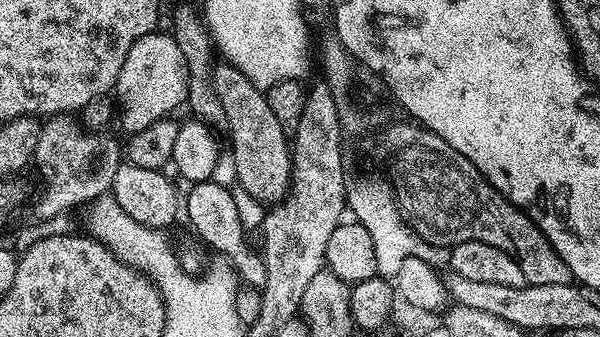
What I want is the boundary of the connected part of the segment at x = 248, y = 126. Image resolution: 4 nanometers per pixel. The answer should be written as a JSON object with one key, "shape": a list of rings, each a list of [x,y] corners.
{"shape":[[[228,63],[214,64],[213,82],[215,91],[219,91],[219,103],[223,103],[224,128],[229,129],[236,184],[259,202],[281,201],[289,192],[293,159],[290,138],[283,127],[279,127],[279,119],[271,112],[271,103],[267,103],[265,93],[257,89],[247,75]]]}

